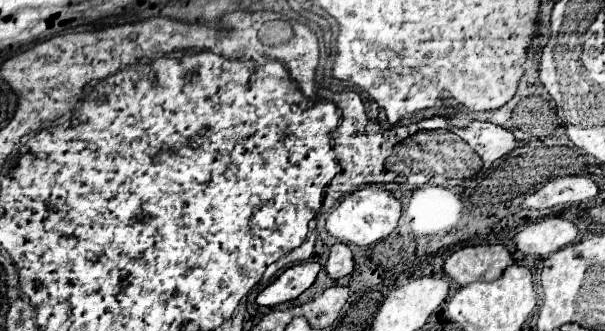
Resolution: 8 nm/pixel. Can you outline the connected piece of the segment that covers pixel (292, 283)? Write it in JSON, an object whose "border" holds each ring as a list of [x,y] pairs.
{"border":[[[314,261],[292,265],[258,295],[256,299],[258,305],[274,307],[274,305],[296,299],[300,293],[304,293],[314,283],[318,271],[320,271],[320,263],[314,263]]]}

